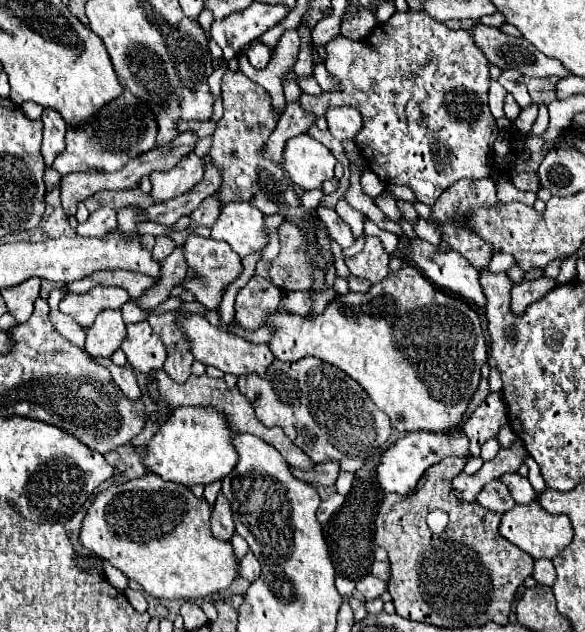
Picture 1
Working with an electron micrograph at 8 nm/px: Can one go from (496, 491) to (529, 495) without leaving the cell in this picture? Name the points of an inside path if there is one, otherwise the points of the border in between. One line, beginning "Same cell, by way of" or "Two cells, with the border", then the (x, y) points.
Two cells, with the border (499, 479), (501, 480), (501, 482), (503, 482), (503, 484), (505, 484), (505, 486), (507, 486), (516, 504)

